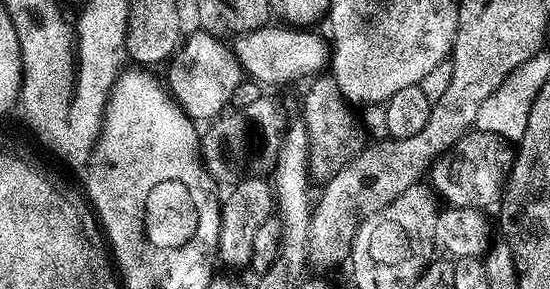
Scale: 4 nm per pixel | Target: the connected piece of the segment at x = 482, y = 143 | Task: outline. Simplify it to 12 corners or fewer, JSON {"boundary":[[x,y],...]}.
{"boundary":[[473,129],[430,168],[449,207],[495,208],[514,147]]}

